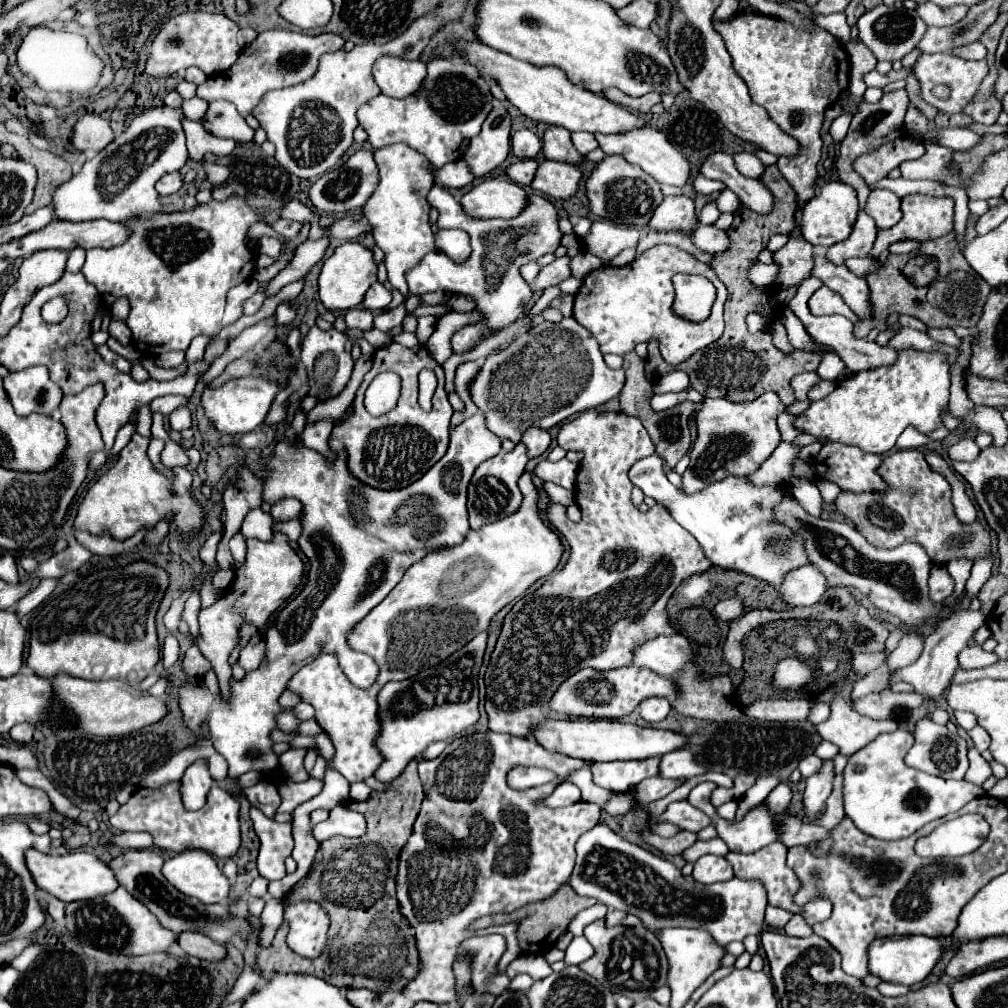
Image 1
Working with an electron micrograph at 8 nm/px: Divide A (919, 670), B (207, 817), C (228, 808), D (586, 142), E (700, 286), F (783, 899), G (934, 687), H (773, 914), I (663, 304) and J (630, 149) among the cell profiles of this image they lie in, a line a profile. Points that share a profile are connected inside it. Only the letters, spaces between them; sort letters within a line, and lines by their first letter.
A G
B C
D
E
F
H
I
J

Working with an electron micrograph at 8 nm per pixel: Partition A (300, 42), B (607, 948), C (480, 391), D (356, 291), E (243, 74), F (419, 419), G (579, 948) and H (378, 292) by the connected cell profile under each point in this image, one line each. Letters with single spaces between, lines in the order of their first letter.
A E
B
C
D
F
G
H

